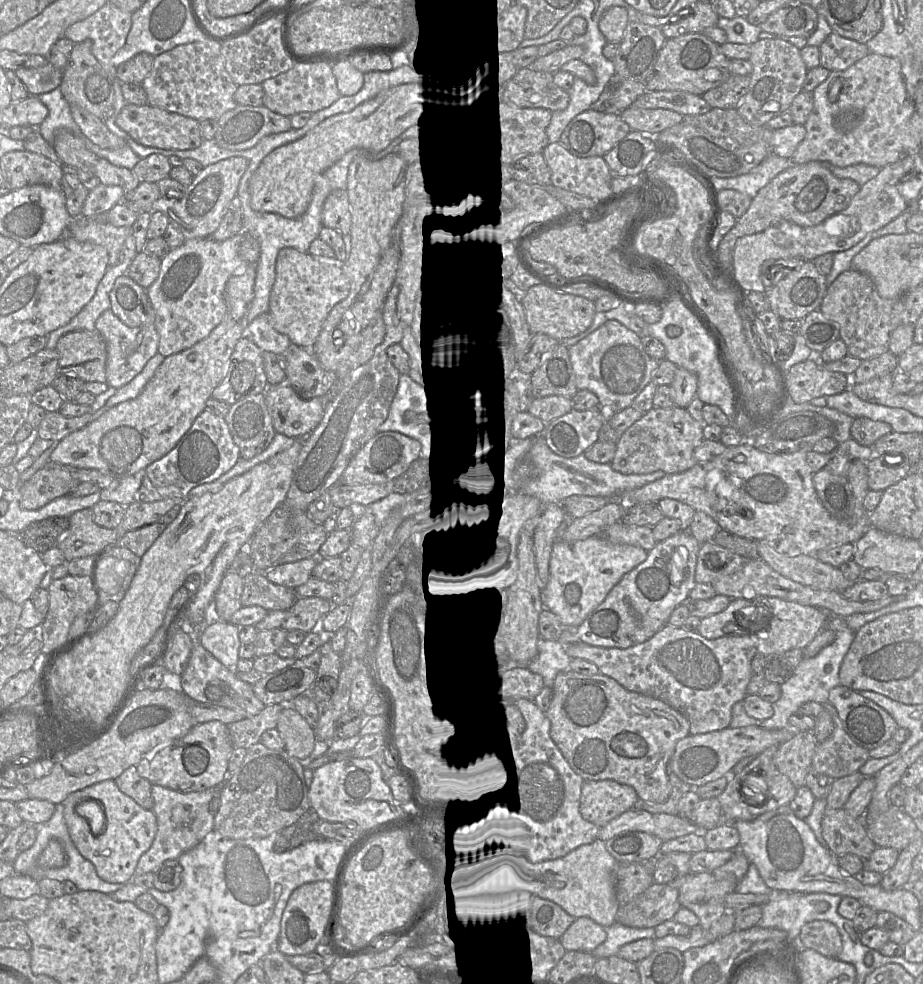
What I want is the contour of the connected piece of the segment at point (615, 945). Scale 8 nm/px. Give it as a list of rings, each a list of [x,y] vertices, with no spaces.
[[[616,921],[605,929],[606,940],[591,952],[596,959],[617,955],[620,947],[629,942],[643,938],[652,938],[653,940],[656,938],[654,928],[629,927]]]

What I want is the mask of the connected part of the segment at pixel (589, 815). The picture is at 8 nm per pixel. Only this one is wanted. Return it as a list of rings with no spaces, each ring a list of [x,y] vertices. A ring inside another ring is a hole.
[[[614,780],[584,781],[580,798],[582,817],[598,827],[633,809],[639,799],[631,786]]]

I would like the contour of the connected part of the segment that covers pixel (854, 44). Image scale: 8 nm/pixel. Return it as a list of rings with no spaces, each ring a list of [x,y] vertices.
[[[832,32],[819,46],[820,65],[829,71],[846,70],[870,52],[866,44]]]

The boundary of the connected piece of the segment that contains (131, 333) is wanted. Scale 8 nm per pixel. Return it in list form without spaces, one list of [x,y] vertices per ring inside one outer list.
[[[111,309],[104,311],[96,321],[96,330],[106,342],[106,382],[110,387],[121,388],[138,375],[146,363],[158,353],[159,334],[155,324],[130,328]]]

